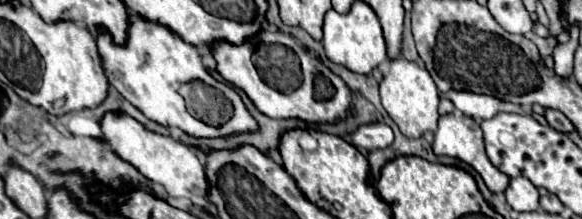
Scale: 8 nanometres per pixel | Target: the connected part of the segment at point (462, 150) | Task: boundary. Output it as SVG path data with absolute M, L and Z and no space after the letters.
M445 114L445 116L441 116L439 118L439 128L437 128L435 140L433 140L433 152L437 156L445 154L445 156L453 156L453 158L459 158L459 160L471 164L481 174L481 178L485 180L485 184L487 184L487 188L491 192L503 192L507 188L507 184L509 184L509 176L503 174L503 172L499 172L491 164L491 160L487 158L487 154L485 154L485 142L483 142L483 130L469 116L463 116L463 114Z

